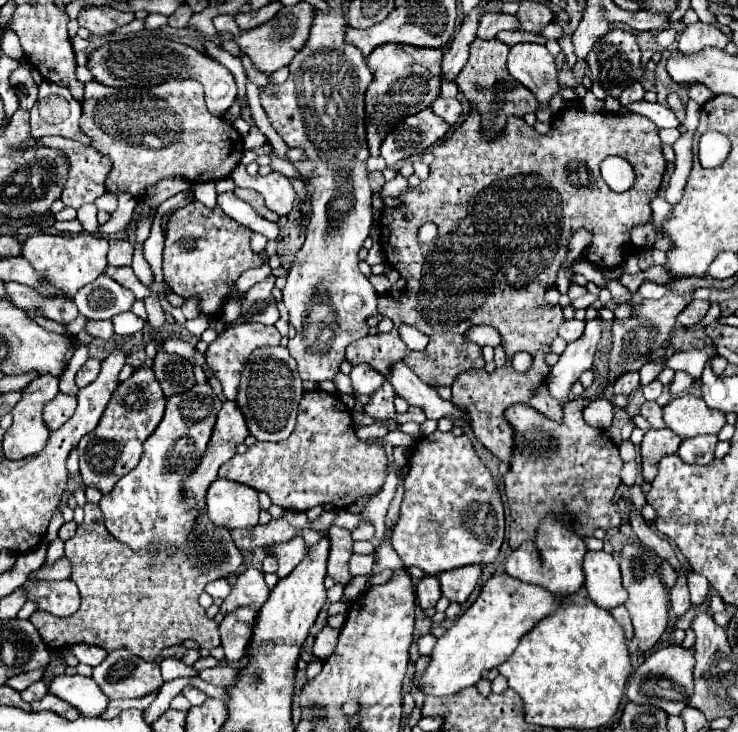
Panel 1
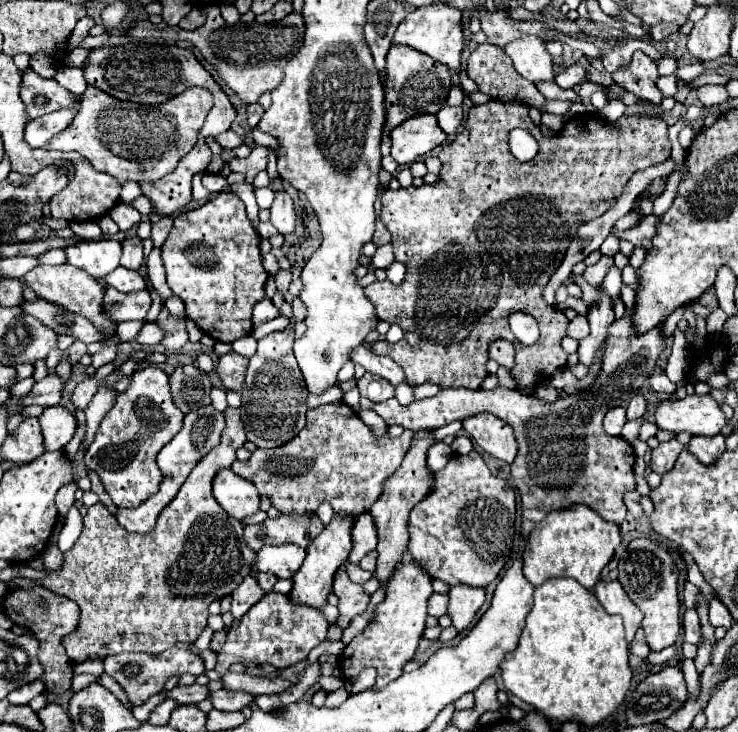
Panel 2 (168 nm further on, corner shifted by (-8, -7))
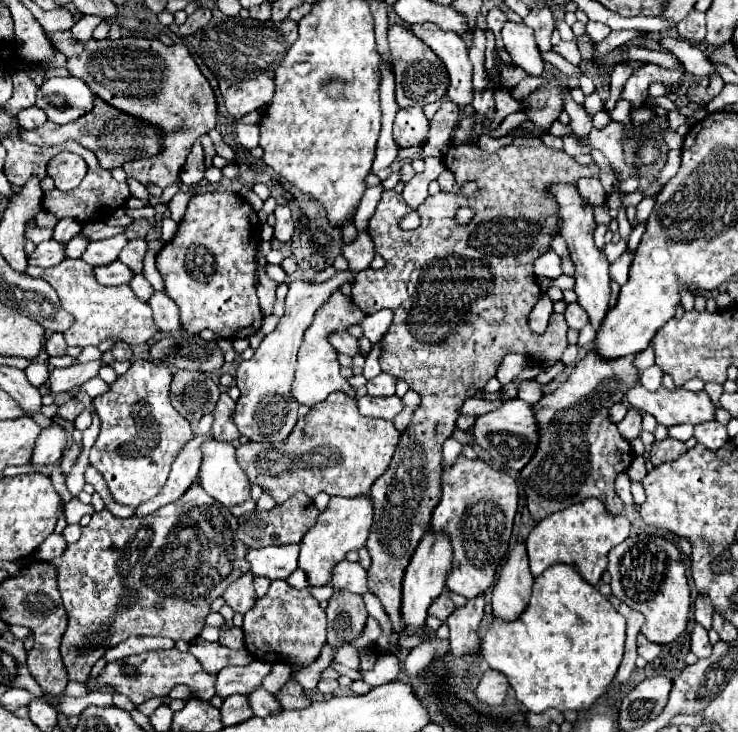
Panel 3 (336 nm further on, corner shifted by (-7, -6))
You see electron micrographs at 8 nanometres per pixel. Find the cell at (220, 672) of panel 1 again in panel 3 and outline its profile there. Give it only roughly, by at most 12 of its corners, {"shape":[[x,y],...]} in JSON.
{"shape":[[289,679],[273,697],[283,709],[309,703],[301,685]]}

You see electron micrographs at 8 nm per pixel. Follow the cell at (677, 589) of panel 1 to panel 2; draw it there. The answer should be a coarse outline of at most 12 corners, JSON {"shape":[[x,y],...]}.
{"shape":[[696,610],[684,614],[684,642],[700,646]]}

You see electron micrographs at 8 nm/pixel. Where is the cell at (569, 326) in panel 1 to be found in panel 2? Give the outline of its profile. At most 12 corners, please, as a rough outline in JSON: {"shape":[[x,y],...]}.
{"shape":[[586,316],[570,320],[568,336],[574,340],[586,338],[590,332]]}

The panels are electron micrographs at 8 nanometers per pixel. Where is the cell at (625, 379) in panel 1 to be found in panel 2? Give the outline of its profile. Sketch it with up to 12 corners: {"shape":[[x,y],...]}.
{"shape":[[636,394],[626,410],[628,420],[642,418],[646,400]]}

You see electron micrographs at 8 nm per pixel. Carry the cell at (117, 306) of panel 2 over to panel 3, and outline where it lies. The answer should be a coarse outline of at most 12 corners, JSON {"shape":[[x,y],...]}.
{"shape":[[143,275],[131,279],[131,291],[149,301],[155,293]]}

